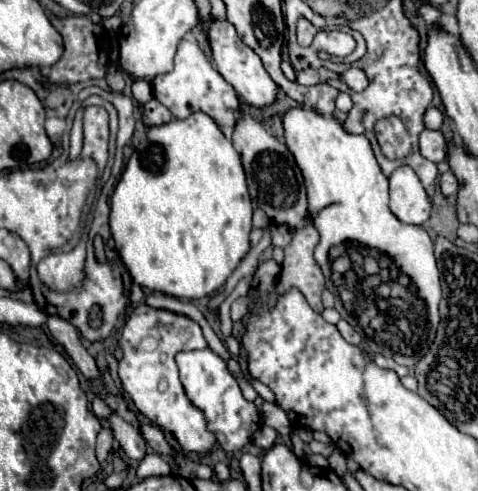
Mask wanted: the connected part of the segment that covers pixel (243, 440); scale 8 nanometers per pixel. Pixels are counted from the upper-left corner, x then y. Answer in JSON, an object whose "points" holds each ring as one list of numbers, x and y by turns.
{"points":[[210,347,202,351,182,351,176,355,180,381,192,405,206,417,206,427,216,435,218,445,226,453,240,453,252,439,252,433,260,427,260,415,252,401,242,395,242,389,234,375,228,371,226,361,216,355]]}

